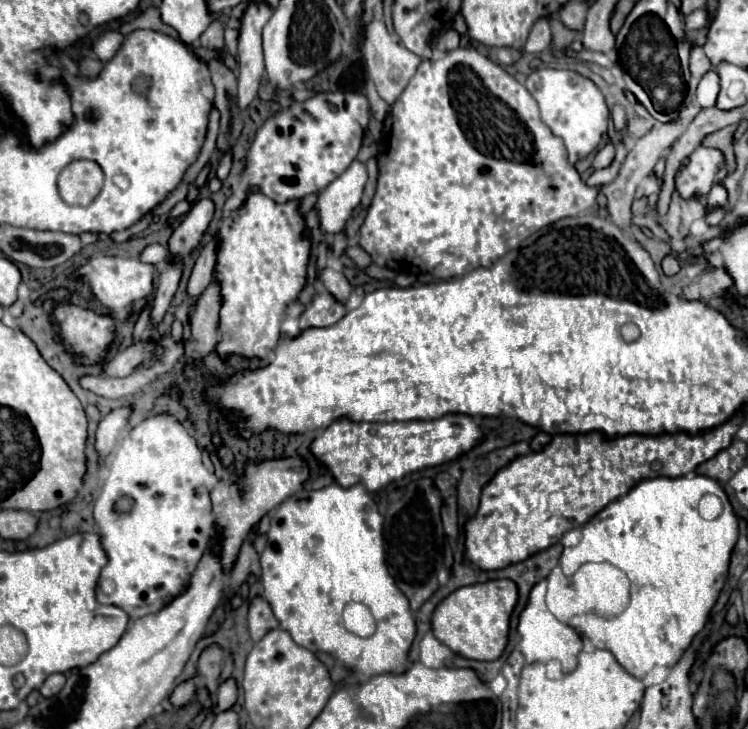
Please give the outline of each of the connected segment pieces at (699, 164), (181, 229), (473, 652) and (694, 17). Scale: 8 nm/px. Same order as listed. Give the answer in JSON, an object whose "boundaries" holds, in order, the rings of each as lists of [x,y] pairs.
{"boundaries":[[[[698,147],[688,163],[676,173],[676,193],[682,199],[702,199],[710,193],[716,173],[724,167],[724,153],[712,147]]],[[[200,199],[192,205],[192,209],[180,219],[180,223],[176,223],[174,233],[170,237],[168,251],[172,259],[182,259],[200,243],[200,237],[204,235],[208,223],[212,221],[212,215],[214,215],[212,199]]],[[[494,579],[460,587],[436,607],[432,615],[432,633],[438,641],[462,657],[476,661],[494,661],[504,653],[508,645],[510,615],[516,603],[518,587],[512,579]]],[[[696,9],[696,11],[692,11],[690,15],[684,17],[684,23],[686,23],[686,29],[690,29],[690,31],[702,29],[708,23],[708,11],[706,9]]]]}

